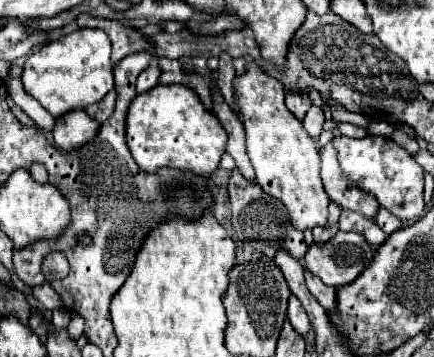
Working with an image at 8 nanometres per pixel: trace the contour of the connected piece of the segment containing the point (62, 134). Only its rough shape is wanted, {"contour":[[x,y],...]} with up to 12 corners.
{"contour":[[69,111],[53,129],[55,147],[73,151],[99,133],[85,111]]}

